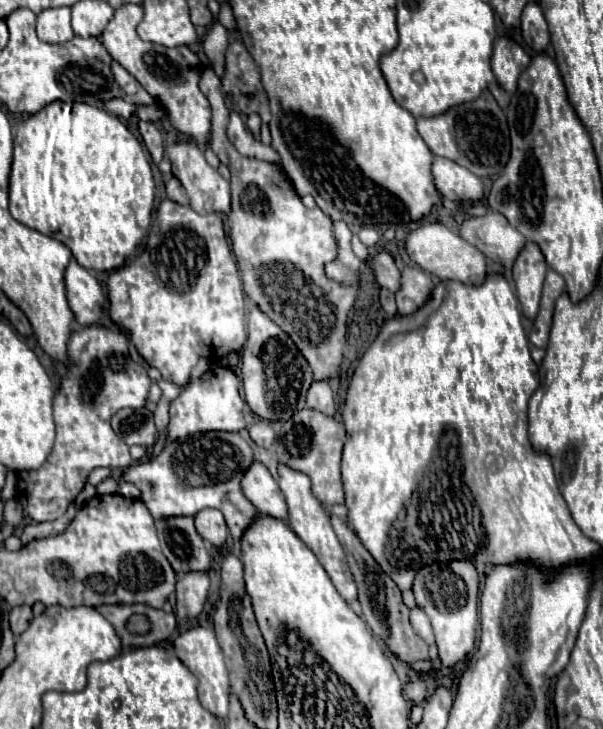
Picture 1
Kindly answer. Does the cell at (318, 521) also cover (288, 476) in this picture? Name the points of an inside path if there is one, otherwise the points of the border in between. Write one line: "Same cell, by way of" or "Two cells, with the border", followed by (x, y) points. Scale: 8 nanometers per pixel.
Same cell, by way of (319, 521), (304, 492)

